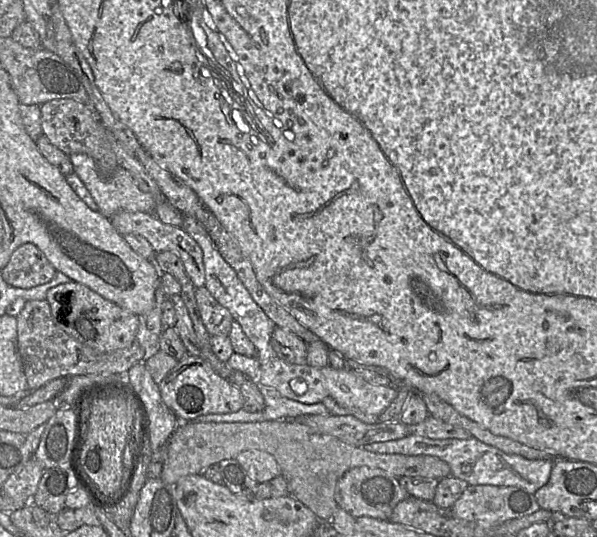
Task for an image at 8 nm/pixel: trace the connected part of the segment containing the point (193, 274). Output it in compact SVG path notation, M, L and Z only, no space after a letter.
M119 211L109 217L116 231L122 236L124 234L135 234L145 238L156 253L170 251L174 252L182 261L185 272L193 285L204 287L205 269L203 264L203 252L197 242L189 236L182 227L163 223L159 218L146 212Z

